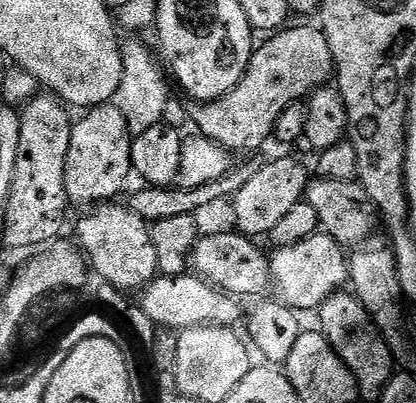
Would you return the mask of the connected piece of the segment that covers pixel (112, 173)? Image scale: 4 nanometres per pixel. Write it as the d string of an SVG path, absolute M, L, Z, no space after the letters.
M114 102L103 103L99 107L92 107L86 112L83 120L76 122L71 128L69 137L69 153L65 156L65 193L68 204L87 203L86 205L98 205L114 200L115 195L123 187L127 175L131 170L131 140L133 138L126 124L124 114L114 105Z

